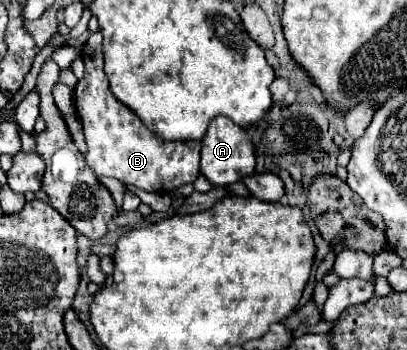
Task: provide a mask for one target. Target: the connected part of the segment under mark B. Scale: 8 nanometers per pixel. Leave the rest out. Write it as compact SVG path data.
M93 33L83 45L85 77L75 85L75 109L89 149L85 155L87 165L95 175L115 177L121 183L131 183L151 193L171 193L185 183L193 183L199 175L199 141L163 141L131 109L115 101L103 73L101 39L101 33Z

